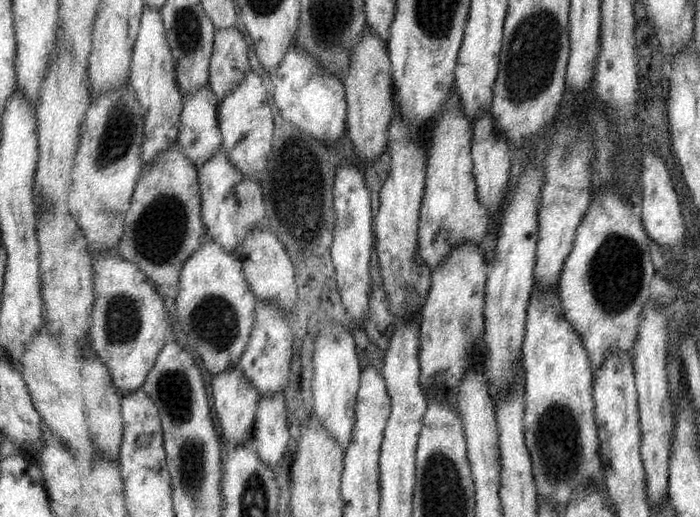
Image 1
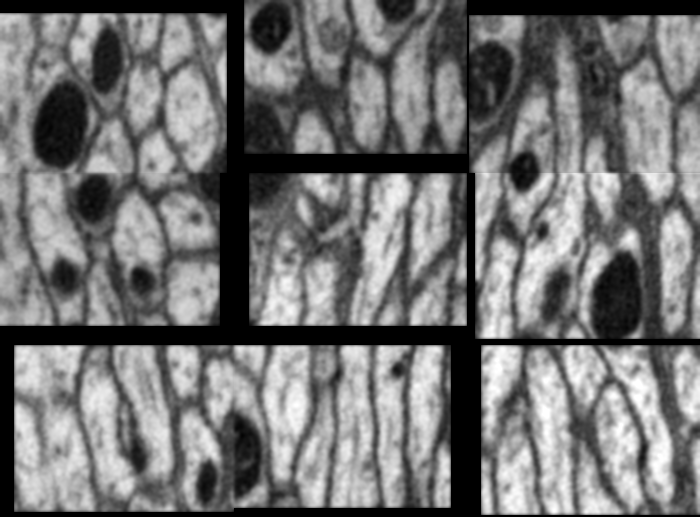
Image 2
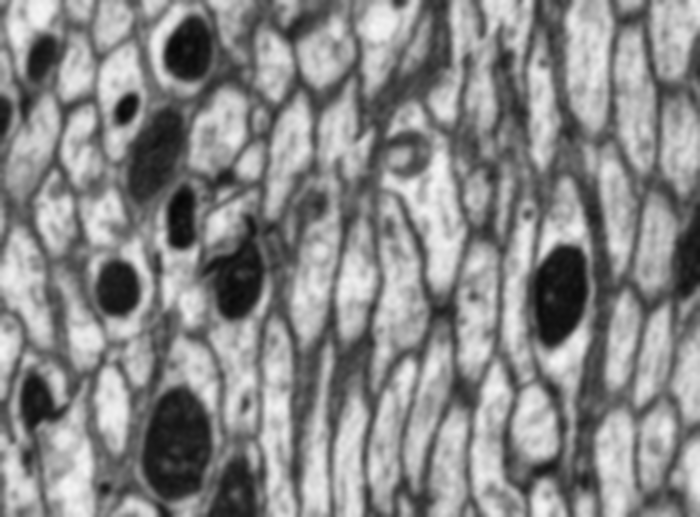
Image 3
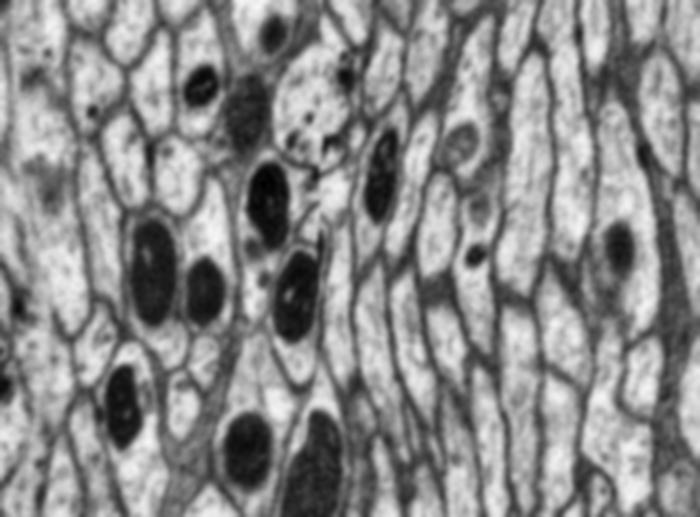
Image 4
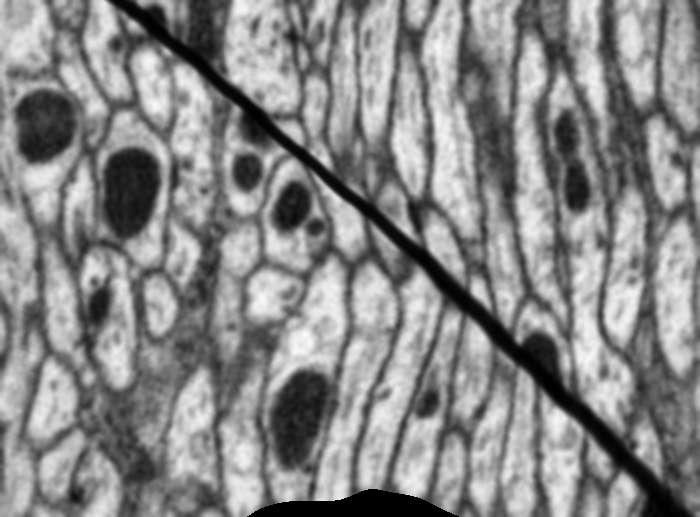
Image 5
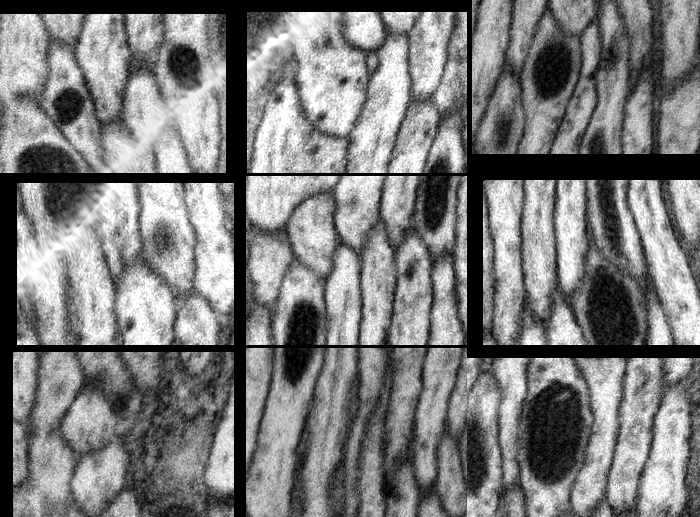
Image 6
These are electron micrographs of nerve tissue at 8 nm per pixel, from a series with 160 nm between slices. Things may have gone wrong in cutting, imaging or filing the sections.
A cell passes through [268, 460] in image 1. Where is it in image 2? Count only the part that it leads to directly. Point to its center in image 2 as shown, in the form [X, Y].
[222, 379]

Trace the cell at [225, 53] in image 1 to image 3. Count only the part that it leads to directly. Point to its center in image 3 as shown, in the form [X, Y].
[115, 20]

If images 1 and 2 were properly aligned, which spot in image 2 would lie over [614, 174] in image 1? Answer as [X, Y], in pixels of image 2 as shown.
[568, 198]

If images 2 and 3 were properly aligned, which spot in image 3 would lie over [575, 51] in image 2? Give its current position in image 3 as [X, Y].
[522, 33]

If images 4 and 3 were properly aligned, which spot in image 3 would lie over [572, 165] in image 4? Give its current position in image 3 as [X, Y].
[522, 192]

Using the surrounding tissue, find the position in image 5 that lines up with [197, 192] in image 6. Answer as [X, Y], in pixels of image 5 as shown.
[166, 134]

